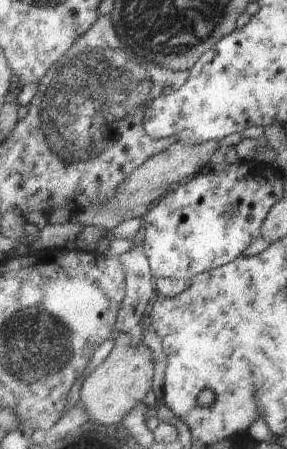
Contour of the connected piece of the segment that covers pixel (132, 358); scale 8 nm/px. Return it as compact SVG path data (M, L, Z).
M120 333L110 356L83 383L80 400L94 425L102 425L103 428L123 423L138 405L144 404L144 399L153 390L156 373L154 351L146 343L137 346L134 336Z

